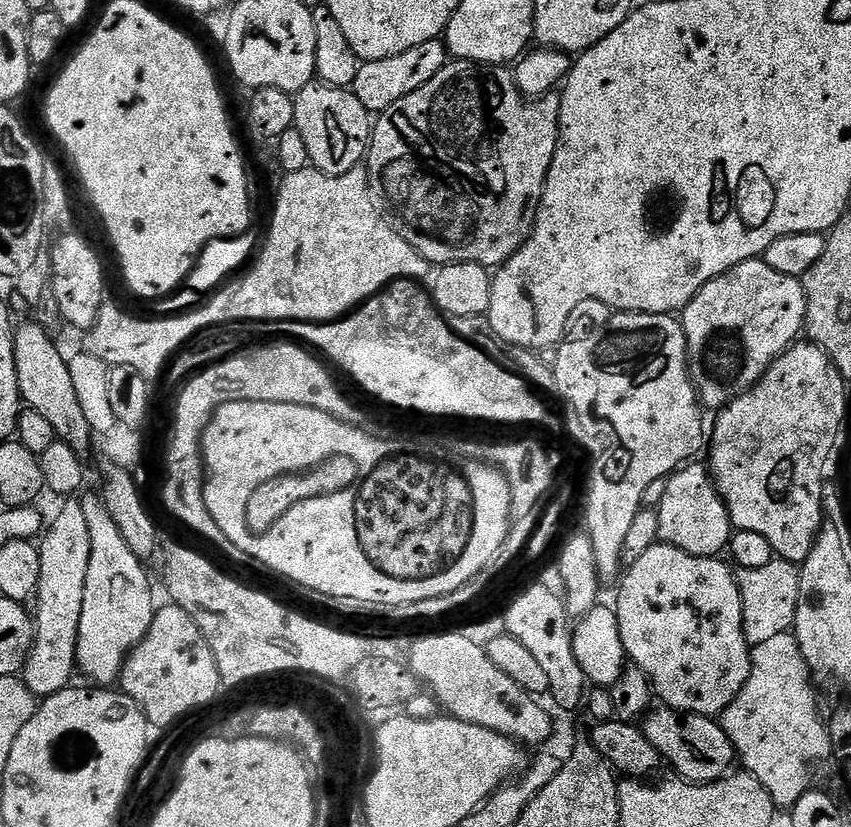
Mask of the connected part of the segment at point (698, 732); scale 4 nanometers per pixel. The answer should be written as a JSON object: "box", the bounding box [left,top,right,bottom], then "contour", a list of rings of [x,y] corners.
{"box":[642,706,738,784],"contour":[[[667,706],[657,707],[642,720],[642,731],[650,738],[650,746],[658,750],[661,761],[673,768],[675,775],[689,784],[713,784],[715,780],[723,780],[733,771],[732,763],[737,763],[738,757],[730,738],[726,738],[723,723],[717,722],[711,716],[699,716],[693,712],[678,712]]]}

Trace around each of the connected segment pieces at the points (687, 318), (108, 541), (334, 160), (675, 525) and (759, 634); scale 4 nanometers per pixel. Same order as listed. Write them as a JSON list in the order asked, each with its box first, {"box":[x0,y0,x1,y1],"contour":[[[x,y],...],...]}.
[{"box":[682,258,807,410],"contour":[[[762,258],[742,262],[726,274],[706,282],[706,286],[702,286],[702,290],[698,290],[698,294],[694,294],[692,301],[682,310],[688,347],[688,372],[692,375],[692,384],[701,405],[705,409],[719,410],[752,389],[766,374],[768,367],[801,339],[806,328],[804,319],[807,305],[803,283],[795,276],[770,270]]]},{"box":[75,495,158,686],"contour":[[[99,495],[83,497],[80,500],[82,511],[86,516],[86,523],[90,532],[90,560],[86,571],[85,589],[83,591],[81,620],[78,622],[77,648],[75,667],[78,669],[79,675],[84,675],[85,681],[91,682],[96,686],[112,686],[119,681],[120,672],[124,668],[124,664],[128,661],[128,655],[136,649],[142,642],[142,638],[150,630],[152,620],[158,611],[158,604],[152,601],[152,584],[148,581],[148,572],[145,561],[138,559],[134,554],[134,550],[130,550],[130,546],[126,546],[126,538],[122,538],[122,530],[118,530],[118,526],[114,526],[114,518],[110,518],[110,514],[106,510],[103,499]]]},{"box":[294,82,374,176],"contour":[[[313,82],[295,93],[294,99],[294,127],[302,134],[306,150],[310,150],[311,167],[327,176],[341,176],[365,159],[374,120],[355,94],[347,88]]]},{"box":[655,462,732,558],"contour":[[[689,462],[667,477],[666,494],[662,494],[662,502],[655,509],[658,514],[659,543],[686,550],[686,554],[716,558],[732,540],[732,519],[709,469],[696,463],[700,462]]]},{"box":[735,558,800,647],"contour":[[[774,558],[769,566],[761,569],[737,569],[735,573],[742,594],[743,633],[751,647],[762,644],[776,635],[789,631],[796,621],[798,594],[800,593],[800,570],[788,560]]]}]

